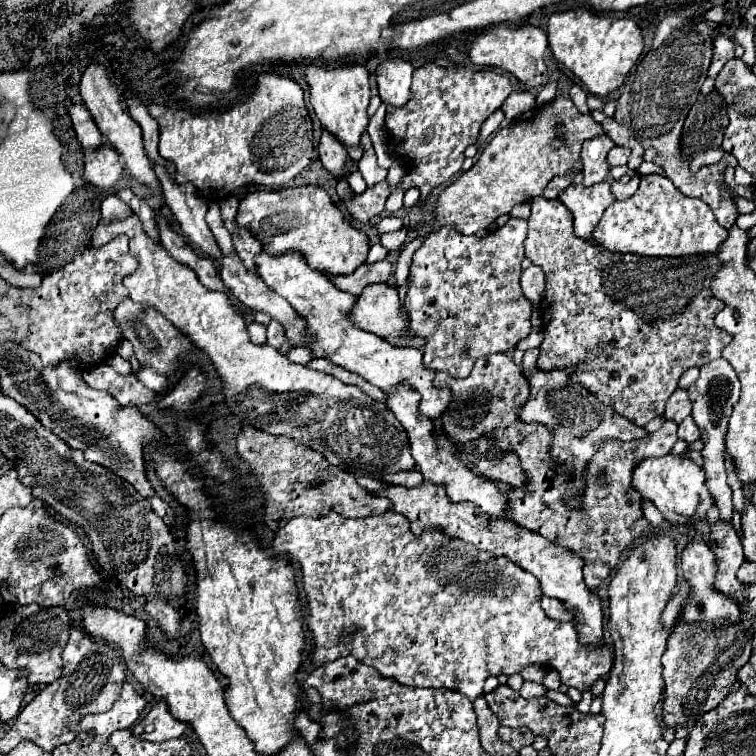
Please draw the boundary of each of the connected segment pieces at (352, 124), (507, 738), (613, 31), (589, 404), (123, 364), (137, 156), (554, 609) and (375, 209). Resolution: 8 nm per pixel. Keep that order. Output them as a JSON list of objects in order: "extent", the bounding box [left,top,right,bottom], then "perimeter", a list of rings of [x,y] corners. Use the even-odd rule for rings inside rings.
[{"extent":[306,65,370,147],"perimeter":[[[336,65],[336,67],[308,67],[306,81],[310,87],[310,103],[322,129],[332,133],[344,147],[358,147],[360,137],[368,125],[366,107],[370,103],[370,83],[364,65]]]},{"extent":[498,727,534,751],"perimeter":[[[502,727],[498,735],[504,743],[510,743],[516,751],[520,751],[526,745],[532,745],[532,741],[534,741],[534,733],[528,727],[518,727],[518,729]]]},{"extent":[548,9,644,97],"perimeter":[[[588,9],[552,15],[548,23],[548,43],[554,57],[566,65],[592,95],[598,97],[610,95],[624,83],[628,71],[636,65],[644,49],[642,31],[632,19],[600,17]]]},{"extent":[520,348,648,493],"perimeter":[[[533,348],[524,351],[524,375],[530,381],[530,399],[526,401],[526,405],[520,409],[520,419],[522,421],[538,421],[548,425],[554,431],[554,439],[552,439],[552,457],[554,461],[560,463],[568,463],[568,467],[576,469],[576,483],[572,485],[572,493],[582,489],[582,481],[580,481],[580,471],[586,467],[588,459],[596,453],[600,441],[604,439],[620,439],[620,441],[630,441],[630,439],[642,439],[648,435],[648,431],[644,427],[636,427],[634,423],[630,423],[628,419],[616,415],[608,405],[602,405],[596,397],[588,395],[588,391],[584,391],[584,387],[576,387],[568,383],[568,375],[570,371],[558,371],[558,373],[550,373],[544,375],[540,369],[536,369],[536,355],[539,355],[539,349]],[[600,427],[600,437],[594,437],[594,441],[582,441],[582,435],[586,435],[588,431]]]},{"extent":[105,353,132,374],"perimeter":[[[117,353],[110,355],[110,357],[105,360],[105,362],[113,364],[117,371],[125,371],[126,374],[132,373],[131,363],[128,360],[120,357],[120,355],[118,355]]]},{"extent":[80,65,162,195],"perimeter":[[[90,65],[84,75],[82,75],[82,81],[80,81],[80,95],[90,111],[90,115],[94,117],[100,133],[108,139],[108,143],[124,157],[126,161],[126,169],[130,171],[130,175],[134,179],[138,179],[140,183],[144,183],[148,189],[154,191],[154,195],[162,195],[162,187],[160,187],[160,181],[154,173],[154,167],[152,163],[148,163],[148,157],[144,153],[144,147],[142,147],[142,131],[138,127],[138,123],[120,107],[120,91],[110,83],[108,79],[108,73],[104,67],[100,65]]]},{"extent":[540,595,572,621],"perimeter":[[[542,595],[540,605],[542,605],[544,613],[556,621],[570,621],[572,619],[572,611],[564,611],[564,607],[558,603],[558,599],[548,599],[546,595]]]},{"extent":[350,181,390,223],"perimeter":[[[386,181],[374,187],[368,187],[362,195],[356,195],[356,207],[352,207],[350,215],[360,223],[370,221],[374,215],[378,215],[384,209],[384,201],[388,193],[390,193],[390,187]]]}]

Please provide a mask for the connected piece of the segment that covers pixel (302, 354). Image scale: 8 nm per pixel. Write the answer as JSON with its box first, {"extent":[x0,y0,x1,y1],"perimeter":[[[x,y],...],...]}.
{"extent":[286,347,312,365],"perimeter":[[[292,347],[292,349],[286,353],[286,357],[288,357],[288,359],[294,359],[294,361],[298,361],[298,363],[302,363],[302,365],[306,365],[306,361],[312,359],[312,353],[308,353],[308,351],[302,349],[302,347]]]}

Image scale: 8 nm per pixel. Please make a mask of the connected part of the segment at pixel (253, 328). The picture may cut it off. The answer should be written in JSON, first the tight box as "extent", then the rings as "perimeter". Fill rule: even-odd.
{"extent":[248,323,266,345],"perimeter":[[[248,323],[248,335],[250,335],[250,341],[256,345],[266,343],[266,327],[262,327],[258,323]]]}

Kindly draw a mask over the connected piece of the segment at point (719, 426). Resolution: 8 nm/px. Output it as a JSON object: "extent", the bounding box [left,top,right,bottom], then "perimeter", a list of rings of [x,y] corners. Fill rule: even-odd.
{"extent":[688,359,740,523],"perimeter":[[[716,359],[714,363],[706,363],[704,367],[700,367],[698,381],[688,387],[688,397],[692,401],[692,417],[694,417],[696,425],[700,427],[700,439],[704,441],[704,449],[700,453],[704,457],[706,487],[718,505],[720,519],[726,523],[732,523],[734,505],[732,505],[732,489],[726,483],[724,439],[726,439],[726,431],[728,431],[728,417],[732,413],[734,401],[738,401],[738,393],[740,393],[740,381],[736,377],[736,371],[724,359]]]}

